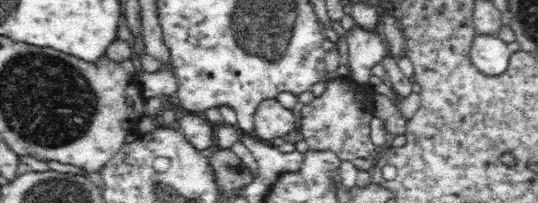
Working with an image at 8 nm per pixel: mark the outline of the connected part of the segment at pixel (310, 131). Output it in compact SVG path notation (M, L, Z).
M349 77L334 78L326 85L322 95L315 97L309 104L297 109L298 128L301 128L303 141L312 150L330 150L341 161L354 162L356 159L372 159L376 156L370 137L370 119L373 112L368 104L356 100L356 94L368 99L368 83L359 84Z

